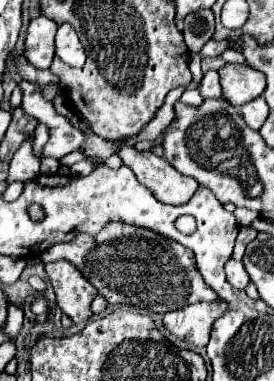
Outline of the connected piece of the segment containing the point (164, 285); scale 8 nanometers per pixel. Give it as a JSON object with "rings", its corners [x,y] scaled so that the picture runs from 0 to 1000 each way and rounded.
{"rings":[[[401,583],[343,625],[285,614],[255,635],[197,640],[150,667],[150,677],[161,677],[161,693],[204,682],[263,688],[394,798],[467,798],[606,824],[679,798],[803,787],[803,777],[781,772],[730,724],[701,656],[635,630],[591,625],[555,604],[518,604],[511,593],[474,593],[460,583]]]}

